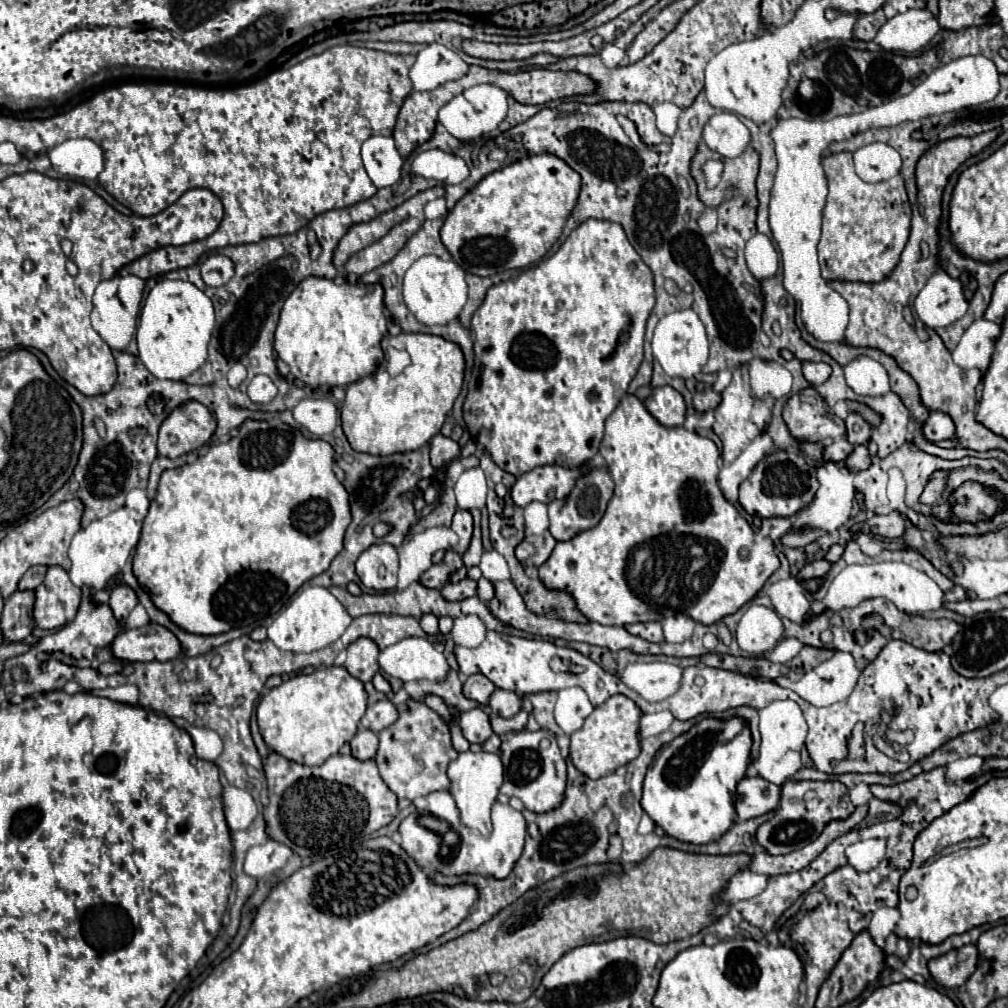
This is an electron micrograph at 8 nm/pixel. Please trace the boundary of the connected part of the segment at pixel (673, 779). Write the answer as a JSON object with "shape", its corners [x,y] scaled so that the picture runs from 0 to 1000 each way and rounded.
{"shape":[[[733,710],[715,714],[715,712],[699,712],[688,718],[680,728],[668,732],[658,738],[642,764],[638,776],[638,804],[650,813],[652,819],[660,823],[660,827],[684,835],[684,837],[703,837],[713,833],[729,815],[729,792],[731,792],[731,776],[739,772],[741,760],[745,756],[745,724],[741,716]]]}

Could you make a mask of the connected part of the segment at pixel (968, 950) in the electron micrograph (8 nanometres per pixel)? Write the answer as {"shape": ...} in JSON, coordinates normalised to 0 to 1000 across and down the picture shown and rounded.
{"shape":[[[965,937],[945,940],[920,954],[922,966],[936,980],[951,980],[969,960],[969,940]]]}

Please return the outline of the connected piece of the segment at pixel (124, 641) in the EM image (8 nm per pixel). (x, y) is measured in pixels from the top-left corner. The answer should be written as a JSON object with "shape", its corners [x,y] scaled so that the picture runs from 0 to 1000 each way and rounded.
{"shape":[[[148,619],[142,623],[122,625],[110,639],[112,649],[128,657],[168,657],[182,649],[176,631],[160,619]]]}

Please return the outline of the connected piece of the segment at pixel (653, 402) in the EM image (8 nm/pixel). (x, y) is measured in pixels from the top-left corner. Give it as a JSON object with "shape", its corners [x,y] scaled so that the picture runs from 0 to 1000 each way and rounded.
{"shape":[[[666,383],[648,385],[648,391],[640,397],[640,403],[658,423],[676,423],[680,417],[680,397]]]}

